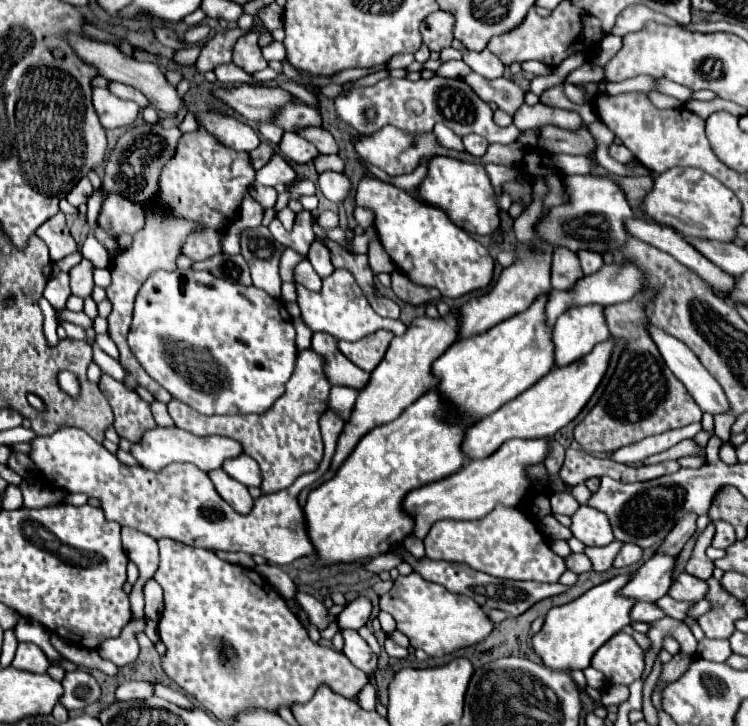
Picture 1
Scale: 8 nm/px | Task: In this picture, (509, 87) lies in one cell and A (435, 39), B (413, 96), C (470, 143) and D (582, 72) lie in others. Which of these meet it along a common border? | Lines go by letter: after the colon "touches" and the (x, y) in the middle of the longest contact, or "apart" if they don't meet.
A: apart
B: touches (475, 91)
C: apart
D: apart

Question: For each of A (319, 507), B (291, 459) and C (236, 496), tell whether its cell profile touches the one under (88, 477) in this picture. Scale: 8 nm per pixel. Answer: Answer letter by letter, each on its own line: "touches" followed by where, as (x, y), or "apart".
A: touches (306, 531)
B: touches (310, 471)
C: touches (225, 500)

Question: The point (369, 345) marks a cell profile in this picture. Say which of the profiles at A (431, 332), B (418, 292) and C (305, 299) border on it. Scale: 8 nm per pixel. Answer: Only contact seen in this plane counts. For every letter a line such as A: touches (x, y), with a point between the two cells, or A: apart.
A: touches (383, 356)
B: apart
C: touches (368, 335)

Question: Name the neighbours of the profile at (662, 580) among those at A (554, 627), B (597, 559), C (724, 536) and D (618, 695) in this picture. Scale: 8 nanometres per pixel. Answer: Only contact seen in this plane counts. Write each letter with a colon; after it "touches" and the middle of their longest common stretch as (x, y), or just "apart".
A: touches (625, 595)
B: apart
C: apart
D: apart

